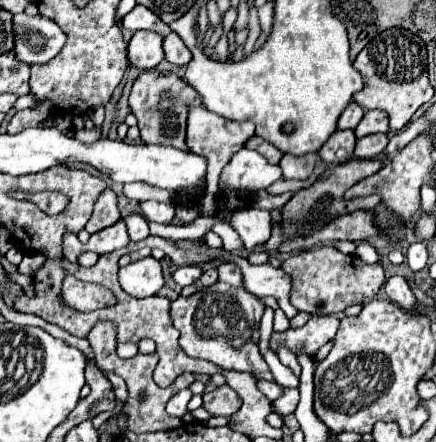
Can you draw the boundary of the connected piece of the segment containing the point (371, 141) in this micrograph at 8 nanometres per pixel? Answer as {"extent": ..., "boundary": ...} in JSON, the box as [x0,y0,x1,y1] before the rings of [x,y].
{"extent":[353,134,389,158],"boundary":[[[369,134],[369,136],[357,140],[357,146],[355,146],[353,154],[357,158],[375,158],[385,150],[387,142],[389,142],[387,134]]]}

